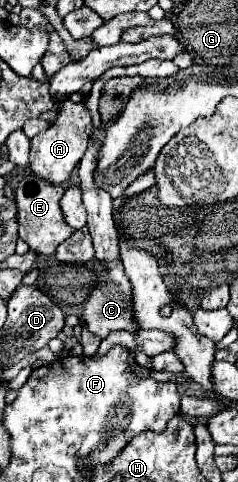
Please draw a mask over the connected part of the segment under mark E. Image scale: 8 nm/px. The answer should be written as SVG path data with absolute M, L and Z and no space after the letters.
M30 173L24 175L16 189L16 205L18 205L18 223L20 223L20 239L30 245L32 251L38 255L54 255L56 247L64 243L74 229L64 221L62 209L60 209L60 195L64 195L62 185L50 185L44 179L38 179L38 175Z

